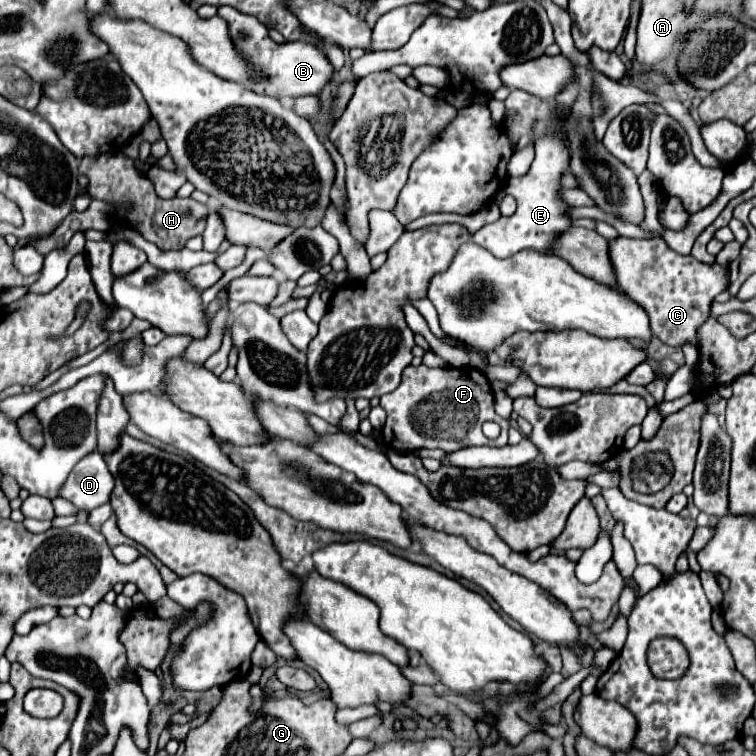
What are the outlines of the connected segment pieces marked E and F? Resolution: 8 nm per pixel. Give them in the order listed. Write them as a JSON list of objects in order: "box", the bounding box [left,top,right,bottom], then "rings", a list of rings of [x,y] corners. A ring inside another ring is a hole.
[{"box":[471,136,571,258],"rings":[[[559,136],[539,138],[535,144],[535,160],[529,172],[517,180],[507,180],[503,188],[507,194],[515,196],[517,212],[513,216],[501,216],[497,222],[483,226],[475,234],[471,234],[471,242],[491,250],[499,258],[513,256],[523,248],[547,250],[551,240],[571,226],[571,220],[565,216],[567,206],[557,198],[559,178],[567,170],[567,164],[569,164],[569,150],[563,138]]]},{"box":[381,366,509,452],"rings":[[[407,366],[403,370],[401,384],[381,396],[381,406],[387,412],[387,422],[381,430],[383,440],[395,450],[421,450],[421,448],[441,448],[453,452],[465,446],[507,446],[509,420],[501,418],[493,408],[493,390],[483,372],[463,366],[463,368],[427,368],[427,366]],[[493,420],[501,426],[497,440],[487,440],[481,432],[481,424]]]}]

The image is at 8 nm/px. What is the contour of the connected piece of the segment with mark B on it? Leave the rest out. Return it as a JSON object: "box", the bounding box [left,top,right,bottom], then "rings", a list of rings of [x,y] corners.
{"box":[217,6,335,98],"rings":[[[219,6],[217,14],[229,22],[231,38],[233,42],[237,42],[237,48],[241,48],[243,54],[247,54],[255,62],[255,66],[267,74],[267,80],[251,86],[255,92],[275,98],[295,98],[303,94],[321,94],[321,90],[331,82],[335,68],[321,48],[307,42],[277,44],[267,36],[265,24],[261,24],[255,16],[233,10],[233,6]]]}

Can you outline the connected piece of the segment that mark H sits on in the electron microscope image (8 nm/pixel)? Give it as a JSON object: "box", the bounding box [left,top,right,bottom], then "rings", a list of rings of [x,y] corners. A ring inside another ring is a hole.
{"box":[79,154,207,250],"rings":[[[99,154],[99,156],[85,156],[79,162],[79,172],[89,178],[87,192],[105,202],[133,202],[133,210],[119,210],[117,218],[123,222],[129,222],[127,226],[137,228],[141,236],[153,244],[157,244],[161,250],[181,250],[185,246],[185,240],[197,234],[203,234],[205,222],[207,222],[207,206],[195,202],[193,198],[171,198],[163,200],[157,198],[153,184],[135,170],[133,160],[125,154]]]}

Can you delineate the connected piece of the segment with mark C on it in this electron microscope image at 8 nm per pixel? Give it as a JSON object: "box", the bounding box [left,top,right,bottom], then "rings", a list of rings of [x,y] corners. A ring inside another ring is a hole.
{"box":[609,236,729,346],"rings":[[[617,236],[609,240],[609,260],[617,286],[649,310],[653,334],[669,346],[681,346],[685,342],[695,344],[697,326],[705,322],[713,298],[723,292],[729,282],[725,266],[697,262],[693,256],[681,256],[671,250],[663,238],[635,240]]]}

